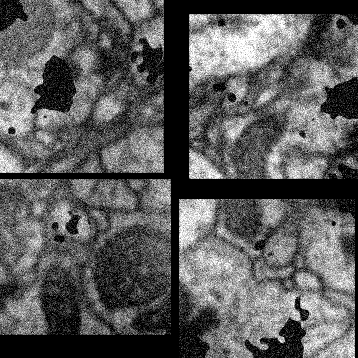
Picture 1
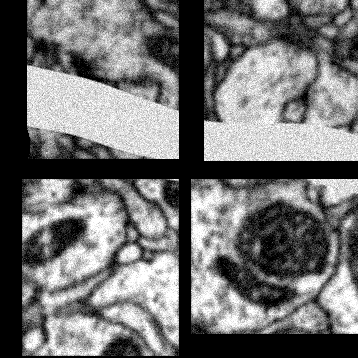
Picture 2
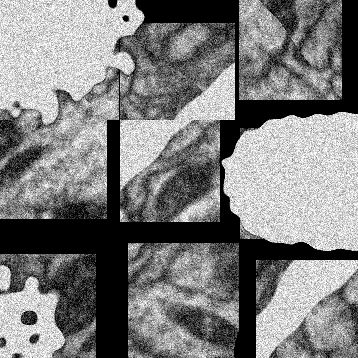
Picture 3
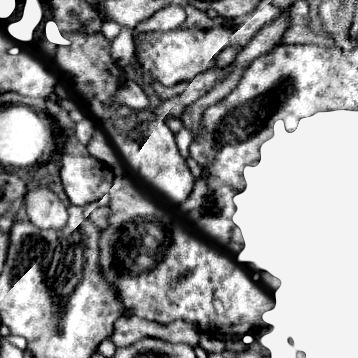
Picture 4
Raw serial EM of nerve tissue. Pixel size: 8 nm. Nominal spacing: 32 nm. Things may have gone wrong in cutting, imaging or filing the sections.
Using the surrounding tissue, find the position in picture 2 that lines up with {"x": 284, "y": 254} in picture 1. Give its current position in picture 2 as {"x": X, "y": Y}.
{"x": 145, "y": 227}

